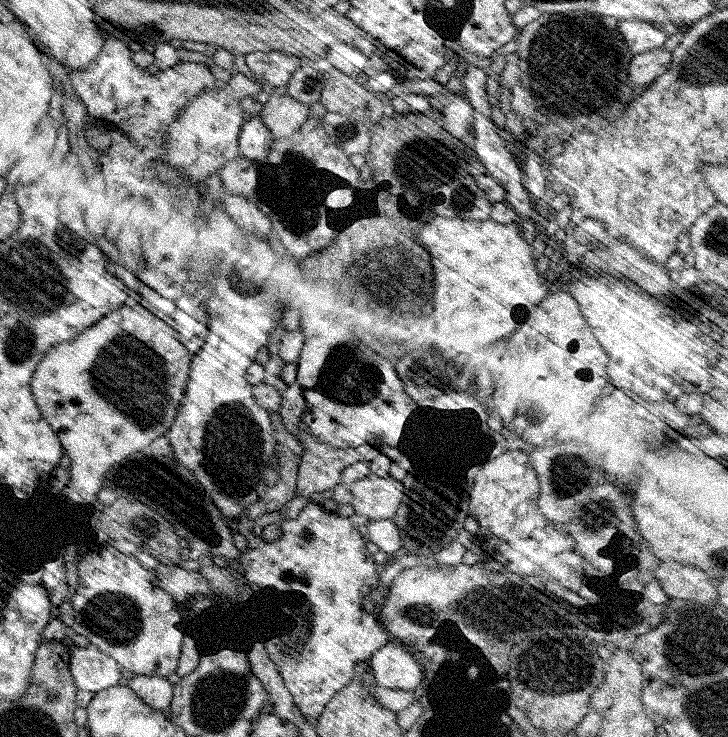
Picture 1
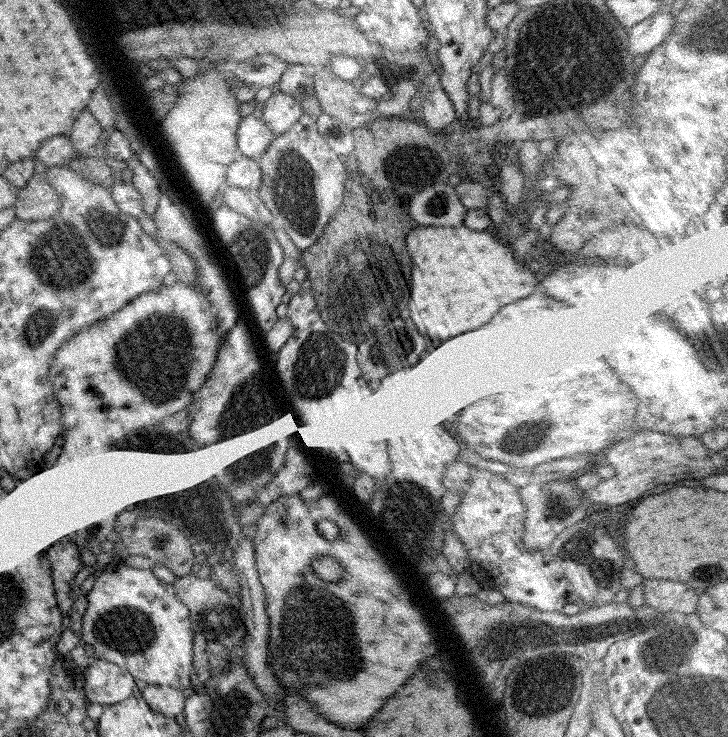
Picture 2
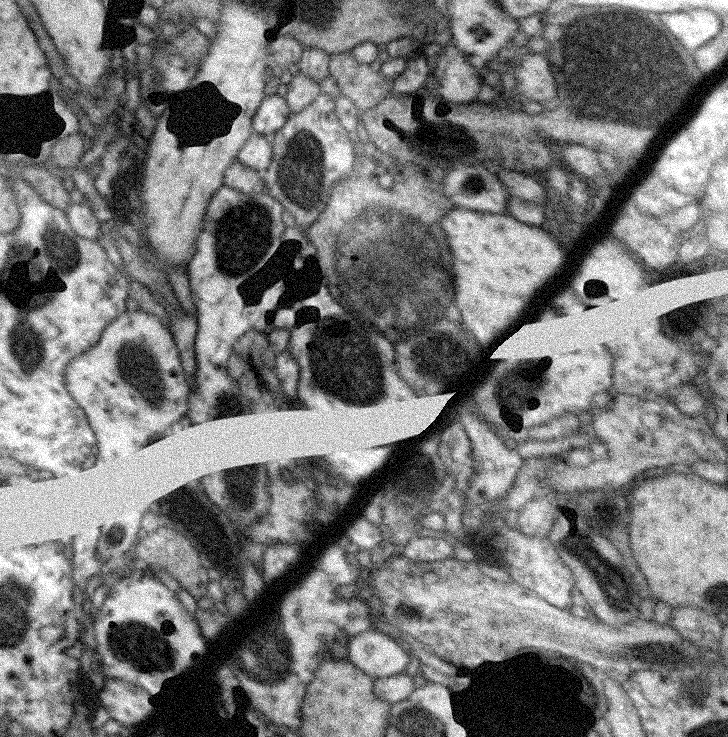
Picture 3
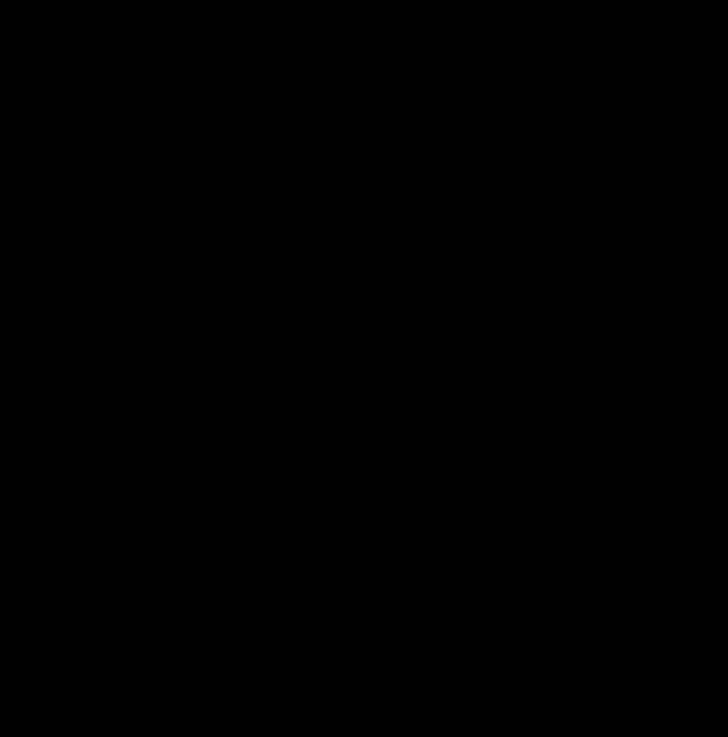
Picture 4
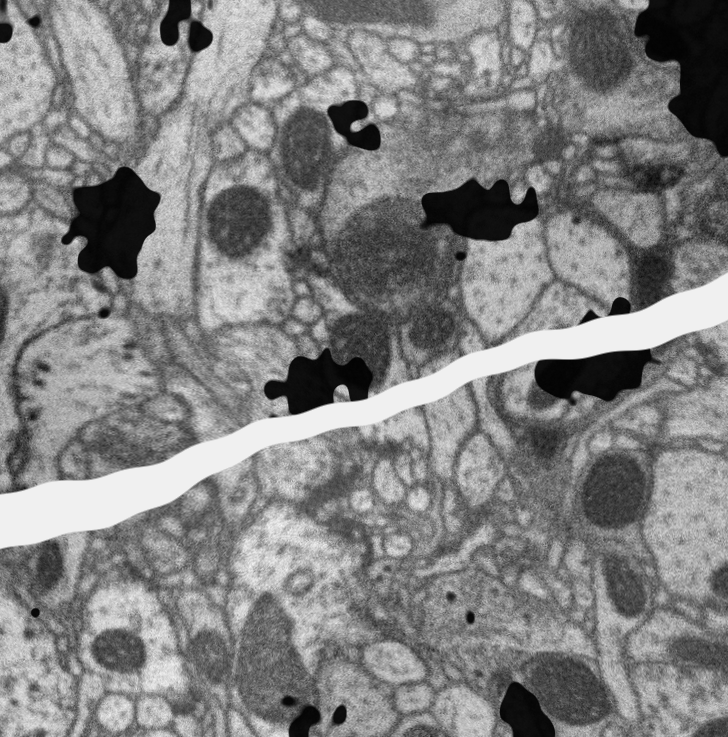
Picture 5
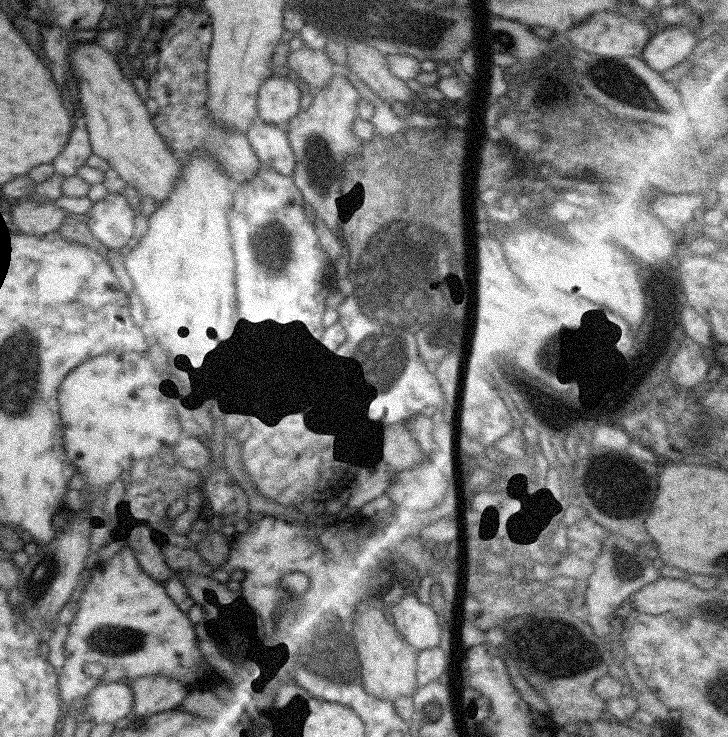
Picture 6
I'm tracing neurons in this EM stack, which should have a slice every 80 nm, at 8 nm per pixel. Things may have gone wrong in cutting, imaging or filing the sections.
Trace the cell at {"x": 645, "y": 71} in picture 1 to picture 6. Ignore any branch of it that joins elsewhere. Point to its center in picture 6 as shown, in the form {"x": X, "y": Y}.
{"x": 668, "y": 48}

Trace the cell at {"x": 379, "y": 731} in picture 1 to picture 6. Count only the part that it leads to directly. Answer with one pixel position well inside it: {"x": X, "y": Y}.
{"x": 387, "y": 668}

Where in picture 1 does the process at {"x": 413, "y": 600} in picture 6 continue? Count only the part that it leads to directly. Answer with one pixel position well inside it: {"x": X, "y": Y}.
{"x": 391, "y": 667}

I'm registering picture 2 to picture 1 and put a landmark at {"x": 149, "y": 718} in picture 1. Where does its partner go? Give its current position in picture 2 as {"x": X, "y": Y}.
{"x": 157, "y": 729}

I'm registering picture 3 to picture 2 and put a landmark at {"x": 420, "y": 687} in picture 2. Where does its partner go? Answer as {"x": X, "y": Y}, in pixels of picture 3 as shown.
{"x": 329, "y": 682}

